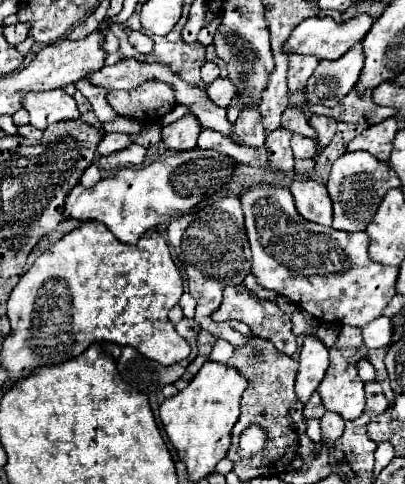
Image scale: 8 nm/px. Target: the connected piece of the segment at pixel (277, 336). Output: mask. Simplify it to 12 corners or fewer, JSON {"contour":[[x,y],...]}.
{"contour":[[244,283],[224,289],[212,321],[250,325],[252,335],[292,337],[290,315]]}

